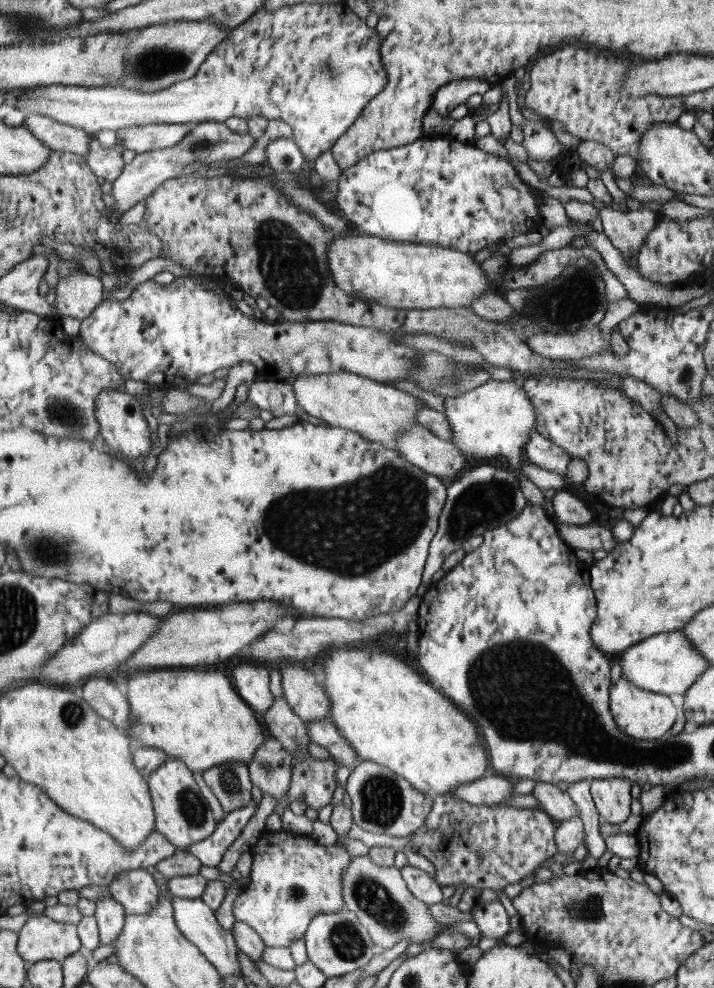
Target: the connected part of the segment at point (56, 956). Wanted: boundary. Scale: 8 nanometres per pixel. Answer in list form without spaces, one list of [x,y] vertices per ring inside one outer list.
[[[28,916],[19,930],[19,951],[28,962],[64,961],[79,952],[82,938],[78,926],[51,919],[49,916]]]

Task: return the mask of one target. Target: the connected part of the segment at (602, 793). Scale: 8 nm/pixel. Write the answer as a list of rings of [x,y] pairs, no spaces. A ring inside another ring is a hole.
[[[610,777],[590,781],[591,795],[601,818],[613,826],[625,822],[631,813],[631,780]]]

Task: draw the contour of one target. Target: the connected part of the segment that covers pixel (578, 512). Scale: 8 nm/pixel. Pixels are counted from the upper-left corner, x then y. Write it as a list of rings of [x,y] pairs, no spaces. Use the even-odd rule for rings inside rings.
[[[558,491],[551,499],[555,521],[571,525],[586,525],[592,520],[591,509],[567,491]]]

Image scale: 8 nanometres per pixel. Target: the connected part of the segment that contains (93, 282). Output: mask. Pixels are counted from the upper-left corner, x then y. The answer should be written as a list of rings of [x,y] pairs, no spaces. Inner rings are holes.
[[[76,271],[60,277],[55,293],[54,305],[60,314],[82,320],[107,296],[101,278],[86,271]]]

